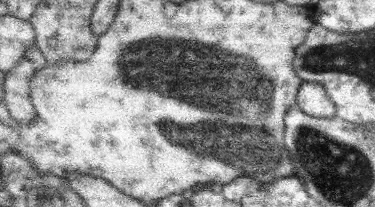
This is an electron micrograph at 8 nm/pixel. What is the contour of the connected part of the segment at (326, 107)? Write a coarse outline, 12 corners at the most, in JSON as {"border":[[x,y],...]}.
{"border":[[304,82],[295,106],[311,117],[330,119],[336,106],[321,83]]}

